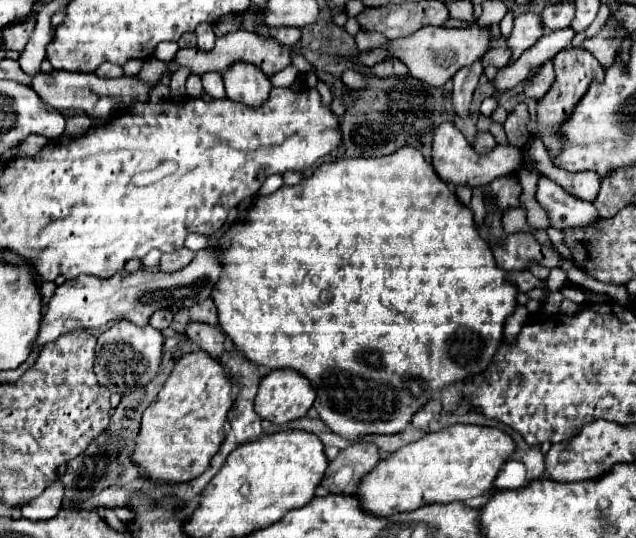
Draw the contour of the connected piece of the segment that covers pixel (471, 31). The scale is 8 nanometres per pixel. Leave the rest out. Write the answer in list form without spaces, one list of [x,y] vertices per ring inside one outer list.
[[[478,20],[468,24],[466,28],[424,26],[412,36],[390,40],[388,42],[388,52],[386,52],[386,48],[380,48],[380,50],[372,50],[372,52],[360,54],[360,62],[364,62],[366,66],[374,66],[382,58],[394,56],[394,58],[400,58],[408,66],[408,72],[414,78],[426,82],[428,86],[438,88],[438,86],[444,86],[458,68],[480,60],[488,52],[490,40],[492,40],[492,34],[488,34],[488,26],[480,26]]]

